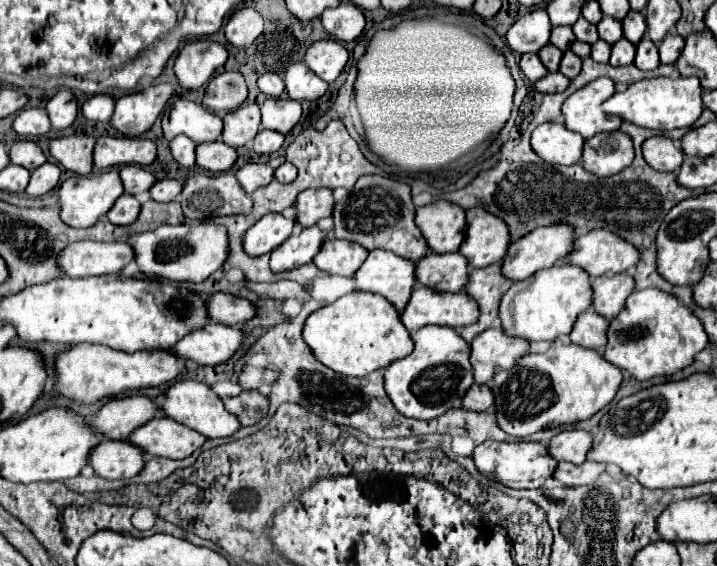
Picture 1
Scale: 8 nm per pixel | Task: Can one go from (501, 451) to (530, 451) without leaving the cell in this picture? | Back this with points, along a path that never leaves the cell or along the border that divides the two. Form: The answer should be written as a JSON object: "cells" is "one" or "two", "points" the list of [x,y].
{"cells":"one","points":[[515,457]]}

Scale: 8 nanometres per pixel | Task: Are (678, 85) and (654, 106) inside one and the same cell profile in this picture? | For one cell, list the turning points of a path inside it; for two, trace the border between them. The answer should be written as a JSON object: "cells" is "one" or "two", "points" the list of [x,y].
{"cells":"one","points":[[678,101]]}

